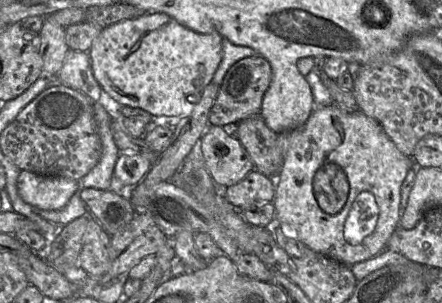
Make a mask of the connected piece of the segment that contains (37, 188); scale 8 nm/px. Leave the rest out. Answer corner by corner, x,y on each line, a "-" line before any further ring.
21,170
17,179
18,194
27,204
42,210
60,210
80,190
76,180
43,176

